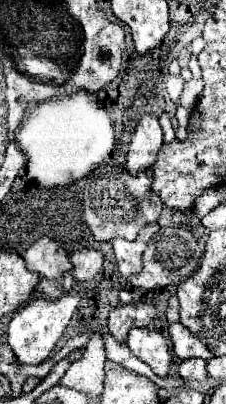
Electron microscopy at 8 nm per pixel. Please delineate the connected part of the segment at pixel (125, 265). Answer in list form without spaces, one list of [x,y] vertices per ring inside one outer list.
[[[146,224],[140,232],[138,238],[134,242],[128,242],[124,238],[114,238],[112,240],[112,250],[116,256],[116,264],[118,270],[124,278],[130,278],[134,274],[138,274],[142,270],[142,252],[146,248],[146,244],[150,242],[150,238],[158,232],[158,224]]]

